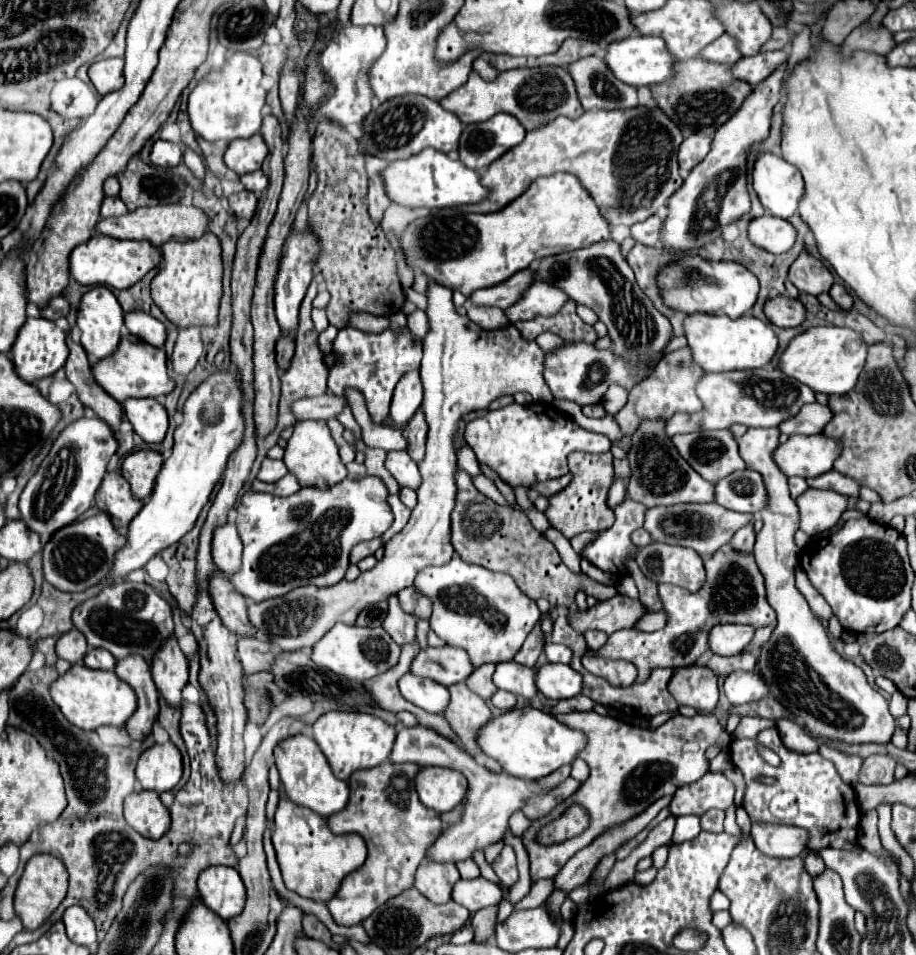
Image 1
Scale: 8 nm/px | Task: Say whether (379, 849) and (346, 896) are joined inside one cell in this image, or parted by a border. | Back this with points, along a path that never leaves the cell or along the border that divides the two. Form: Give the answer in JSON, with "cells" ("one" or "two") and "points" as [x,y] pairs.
{"cells":"one","points":[[352,892]]}

